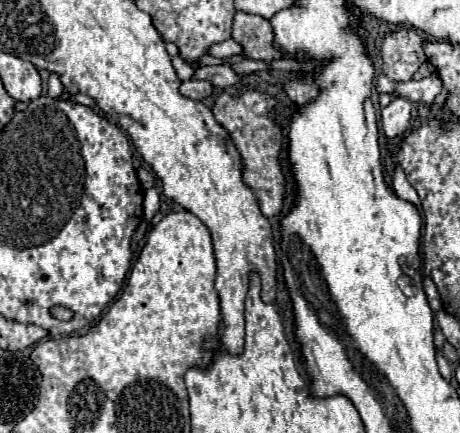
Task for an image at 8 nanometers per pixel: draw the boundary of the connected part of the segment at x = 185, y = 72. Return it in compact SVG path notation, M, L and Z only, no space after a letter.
M174 55L174 57L172 57L172 65L174 65L174 69L176 69L176 73L178 73L178 79L180 79L180 81L188 81L188 79L192 79L192 77L194 77L194 67L192 67L192 65L188 65L186 61L182 61L178 55Z

